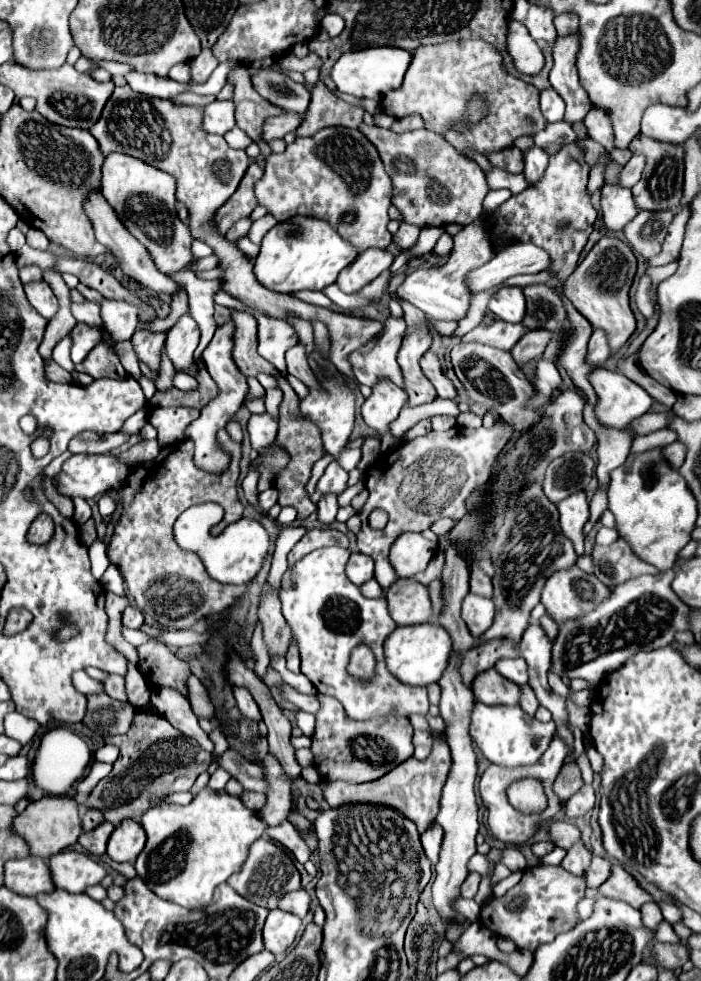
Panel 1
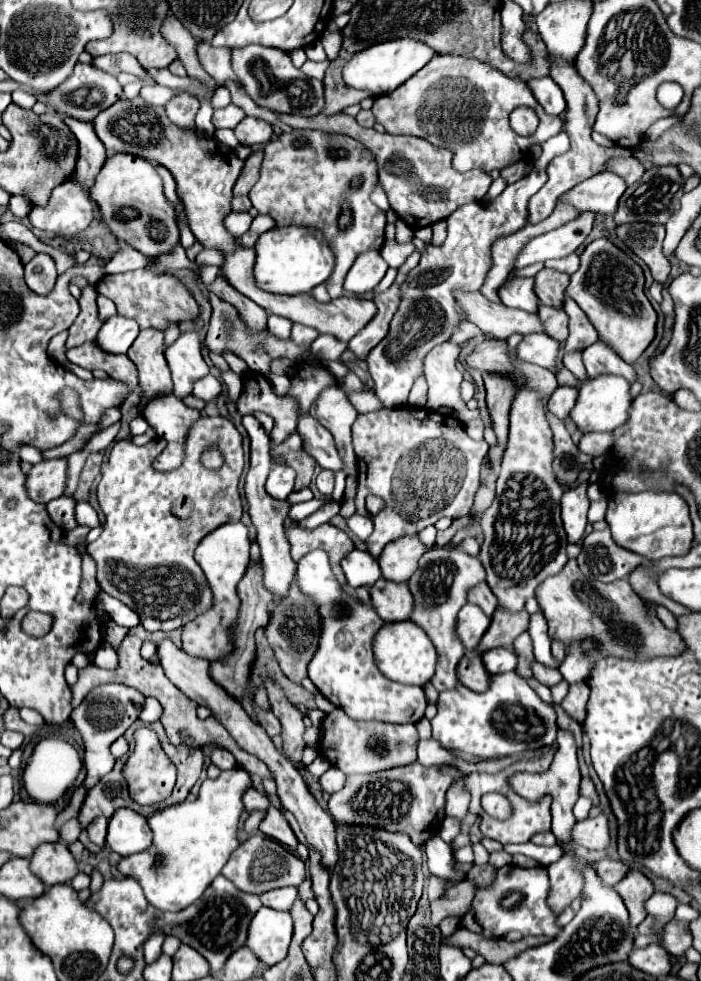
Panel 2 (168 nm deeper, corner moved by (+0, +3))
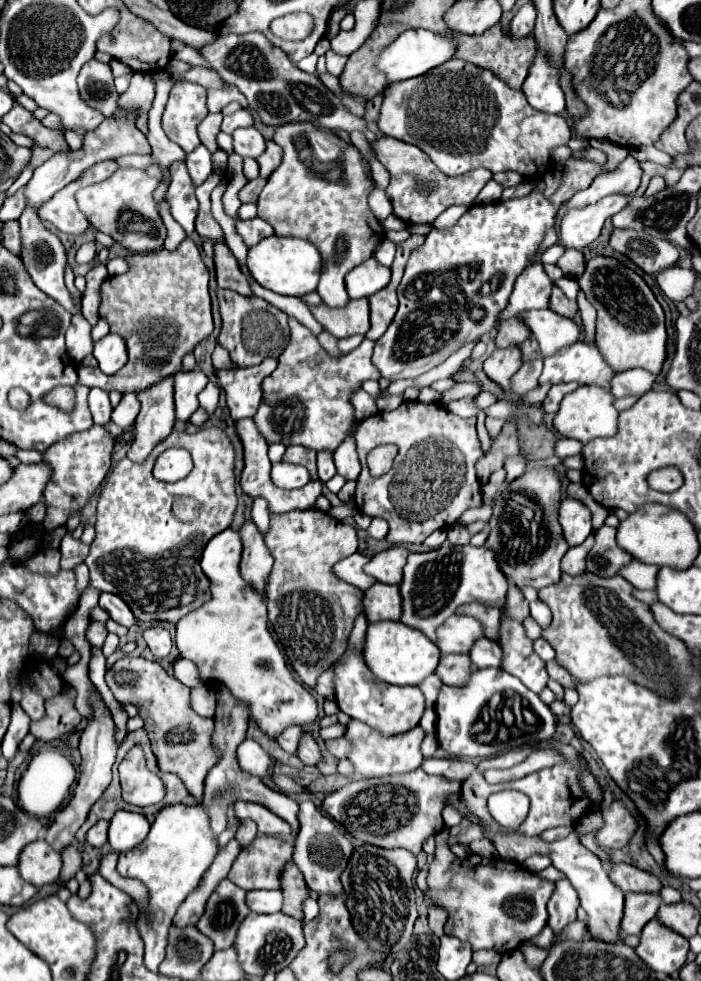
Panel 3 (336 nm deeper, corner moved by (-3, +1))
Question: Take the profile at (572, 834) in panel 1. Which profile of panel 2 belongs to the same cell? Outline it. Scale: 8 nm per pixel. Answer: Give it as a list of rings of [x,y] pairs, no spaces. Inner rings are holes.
[[[603,814],[595,818],[585,818],[575,822],[571,838],[575,844],[585,846],[589,850],[605,850],[609,844],[609,826]]]

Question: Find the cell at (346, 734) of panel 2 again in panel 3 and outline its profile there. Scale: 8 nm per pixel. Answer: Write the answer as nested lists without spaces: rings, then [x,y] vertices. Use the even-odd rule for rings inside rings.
[[[352,720],[348,724],[346,736],[352,740],[354,748],[350,752],[350,762],[356,766],[356,774],[364,776],[364,778],[374,778],[374,776],[390,776],[390,774],[404,774],[404,772],[412,772],[416,768],[420,768],[422,764],[422,752],[420,752],[420,744],[424,740],[424,730],[420,726],[416,726],[410,732],[398,734],[398,736],[382,736],[380,732],[368,728],[366,724]]]

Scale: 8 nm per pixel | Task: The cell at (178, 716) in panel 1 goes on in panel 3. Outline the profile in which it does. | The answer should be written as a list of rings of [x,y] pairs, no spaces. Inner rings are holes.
[[[244,740],[238,746],[238,762],[240,762],[240,768],[244,772],[254,774],[258,778],[264,778],[272,766],[268,752],[264,752],[262,746],[254,740]]]

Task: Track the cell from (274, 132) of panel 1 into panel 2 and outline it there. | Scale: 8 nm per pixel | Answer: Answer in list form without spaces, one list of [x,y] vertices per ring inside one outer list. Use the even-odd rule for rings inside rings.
[[[247,116],[241,120],[241,124],[235,128],[235,136],[243,146],[253,146],[253,144],[267,144],[273,136],[273,126],[261,118]]]

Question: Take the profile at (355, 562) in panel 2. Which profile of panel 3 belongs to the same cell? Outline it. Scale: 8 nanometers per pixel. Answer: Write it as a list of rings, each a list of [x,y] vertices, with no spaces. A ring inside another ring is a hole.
[[[354,552],[352,556],[334,564],[334,574],[336,574],[336,578],[340,578],[340,580],[344,580],[344,582],[348,582],[348,584],[352,584],[360,590],[370,588],[376,580],[364,572],[364,564],[368,560],[370,560],[368,556],[360,554],[360,552]]]

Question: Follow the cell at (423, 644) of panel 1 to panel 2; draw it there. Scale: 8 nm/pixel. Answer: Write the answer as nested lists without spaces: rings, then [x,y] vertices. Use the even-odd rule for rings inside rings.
[[[395,622],[395,624],[385,624],[375,640],[373,640],[373,652],[375,652],[375,662],[383,670],[383,674],[389,680],[401,682],[401,684],[417,684],[423,686],[427,684],[437,666],[437,650],[429,636],[415,624],[415,622]]]

